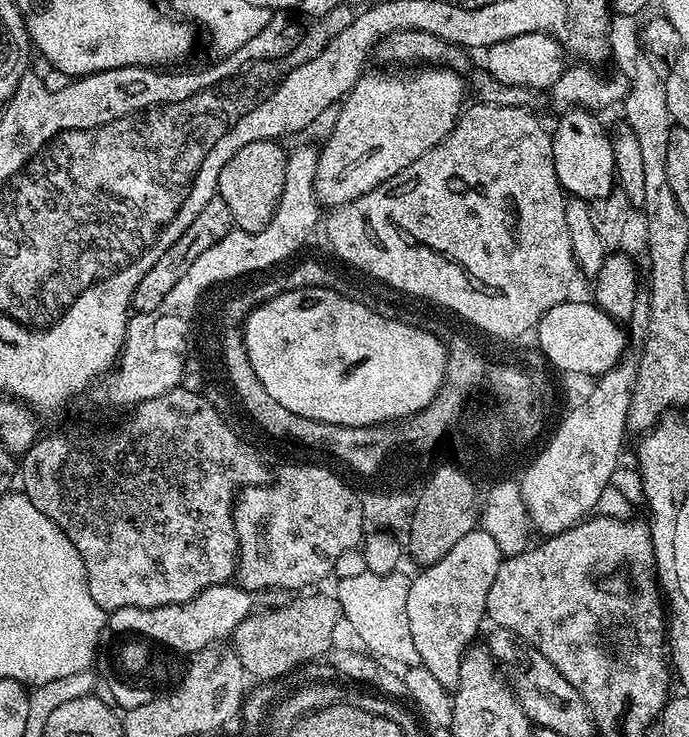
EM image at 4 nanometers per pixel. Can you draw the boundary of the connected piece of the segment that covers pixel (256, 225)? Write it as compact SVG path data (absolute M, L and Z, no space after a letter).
M255 140L249 144L244 144L222 166L222 174L218 178L218 195L224 199L226 206L230 206L233 225L242 232L260 232L274 218L278 210L278 202L282 200L282 190L286 186L286 162L288 157L285 149L280 149L281 145L274 140Z

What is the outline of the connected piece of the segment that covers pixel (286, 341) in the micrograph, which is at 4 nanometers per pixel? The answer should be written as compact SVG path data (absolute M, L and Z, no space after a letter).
M332 288L278 294L249 313L242 331L250 366L274 402L302 418L347 428L386 424L423 413L439 394L444 371L450 368L448 349L437 333L383 317Z

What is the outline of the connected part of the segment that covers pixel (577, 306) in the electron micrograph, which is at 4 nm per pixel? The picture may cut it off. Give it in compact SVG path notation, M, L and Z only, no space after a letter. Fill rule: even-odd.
M575 298L547 309L534 329L535 336L540 352L553 369L594 377L600 377L614 367L623 358L626 349L626 332L618 321L607 316L596 303L583 304Z

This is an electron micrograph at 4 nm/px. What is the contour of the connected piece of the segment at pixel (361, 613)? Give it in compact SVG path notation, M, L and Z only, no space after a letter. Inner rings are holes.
M368 571L357 577L337 581L334 589L336 599L341 603L342 616L351 622L367 651L379 659L401 667L419 667L421 655L414 645L410 633L410 618L407 613L407 595L411 579L401 571L394 571L385 576Z

